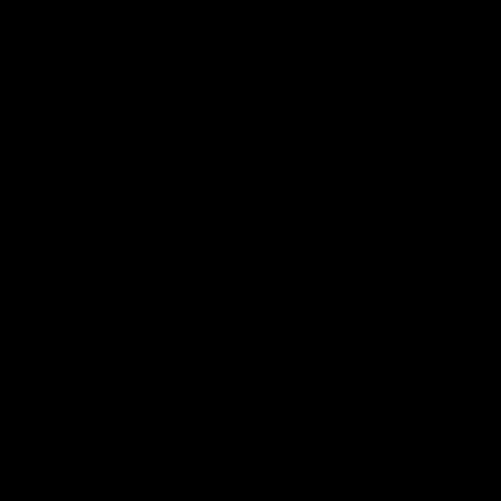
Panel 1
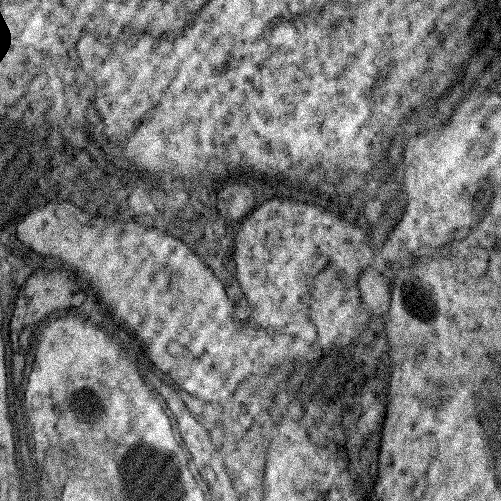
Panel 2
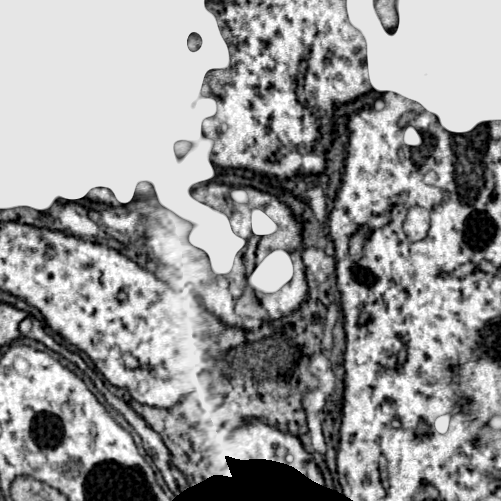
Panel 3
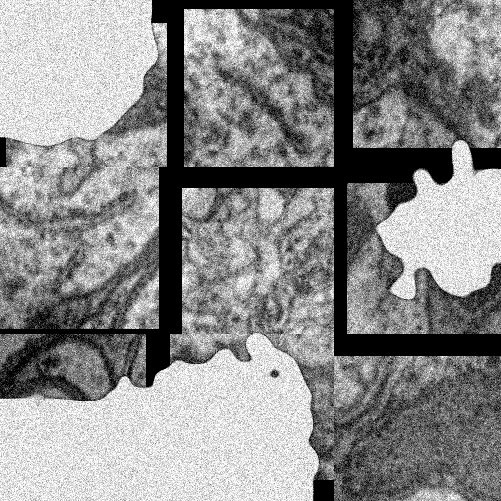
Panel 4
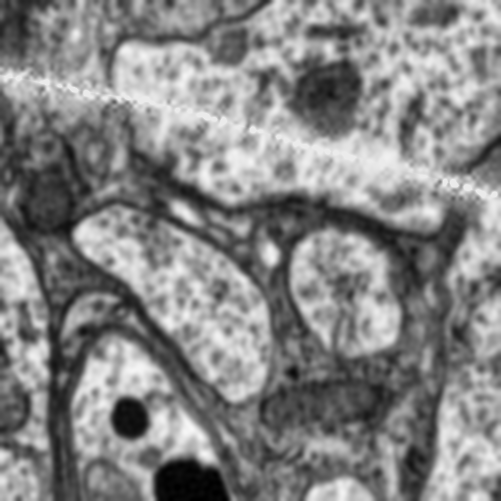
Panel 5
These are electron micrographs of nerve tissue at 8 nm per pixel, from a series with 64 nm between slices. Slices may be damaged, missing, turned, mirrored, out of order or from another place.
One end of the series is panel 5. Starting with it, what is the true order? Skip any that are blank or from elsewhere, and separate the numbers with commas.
5, 3, 2, 4

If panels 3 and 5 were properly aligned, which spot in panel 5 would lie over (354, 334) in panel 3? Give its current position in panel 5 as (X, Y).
(446, 389)

